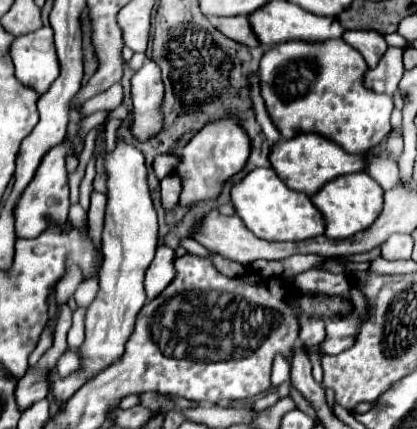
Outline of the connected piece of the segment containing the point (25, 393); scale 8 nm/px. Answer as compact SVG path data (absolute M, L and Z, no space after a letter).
M62 306L60 318L54 332L54 344L46 350L46 354L40 358L40 362L34 368L28 368L28 372L18 380L16 386L16 402L20 410L26 410L34 402L48 396L52 378L56 374L56 362L64 354L66 346L66 332L72 326L72 310L68 306Z

